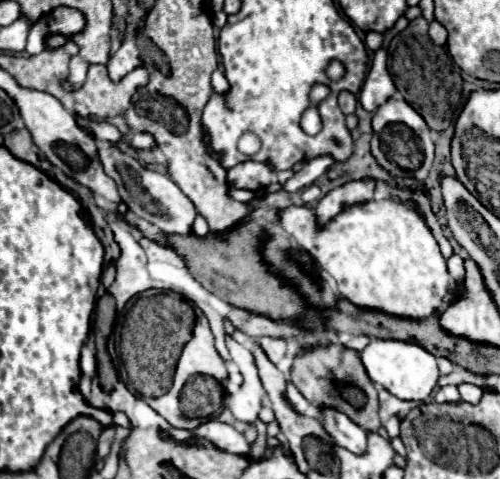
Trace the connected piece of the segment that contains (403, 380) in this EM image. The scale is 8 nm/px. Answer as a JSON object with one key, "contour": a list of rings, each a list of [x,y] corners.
{"contour":[[[371,339],[371,343],[359,353],[373,383],[383,385],[389,393],[407,401],[425,401],[439,379],[437,357],[413,341],[395,339]]]}

